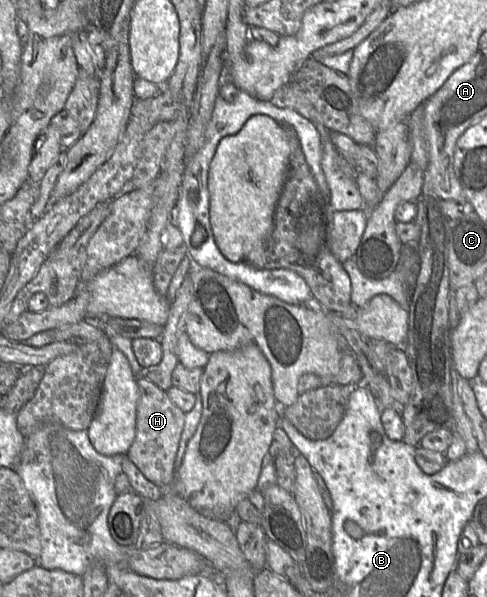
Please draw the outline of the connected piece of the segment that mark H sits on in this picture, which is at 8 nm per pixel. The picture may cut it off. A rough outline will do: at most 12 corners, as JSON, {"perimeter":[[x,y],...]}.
{"perimeter":[[137,376],[136,435],[127,455],[169,487],[185,413]]}

